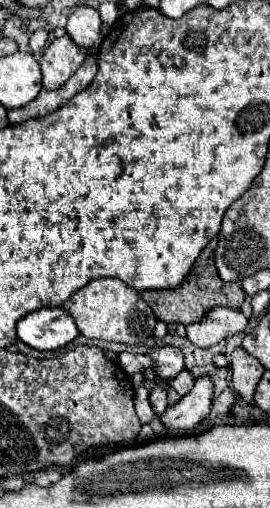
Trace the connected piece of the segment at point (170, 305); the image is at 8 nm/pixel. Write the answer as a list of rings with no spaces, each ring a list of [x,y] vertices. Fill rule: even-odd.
[[[212,239],[208,243],[208,247],[202,249],[200,257],[196,259],[192,271],[188,273],[188,277],[176,287],[176,289],[162,289],[162,291],[142,291],[142,299],[152,307],[152,311],[156,313],[156,317],[164,323],[182,323],[182,325],[190,325],[196,323],[208,309],[214,307],[232,307],[232,309],[240,309],[240,305],[246,299],[246,293],[242,291],[238,281],[222,281],[218,277],[216,265],[214,265],[214,251],[216,251],[216,243],[218,239]]]

